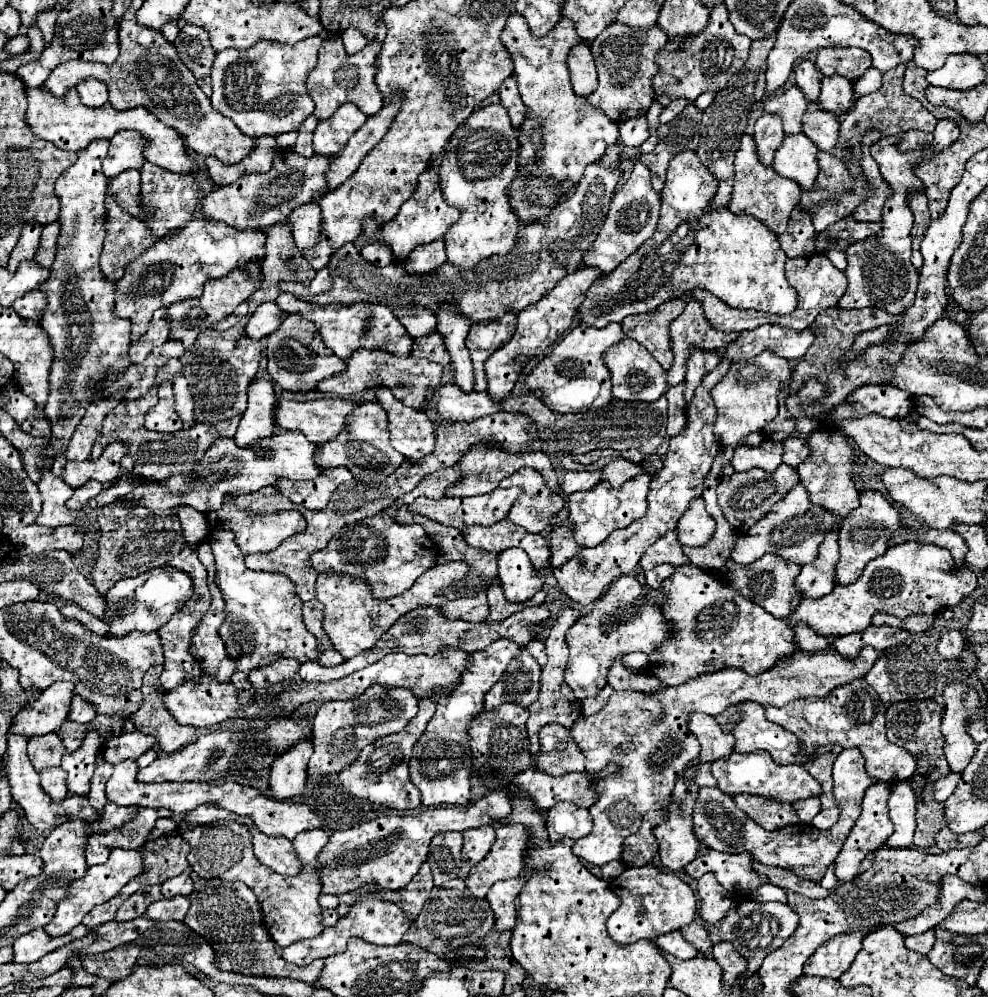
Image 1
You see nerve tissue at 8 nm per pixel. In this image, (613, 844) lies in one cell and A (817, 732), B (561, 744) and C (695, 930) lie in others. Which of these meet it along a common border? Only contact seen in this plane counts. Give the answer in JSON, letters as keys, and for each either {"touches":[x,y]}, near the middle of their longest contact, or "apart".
{"A":{"touches":[814,698]},"B":{"touches":[580,749]},"C":"apart"}

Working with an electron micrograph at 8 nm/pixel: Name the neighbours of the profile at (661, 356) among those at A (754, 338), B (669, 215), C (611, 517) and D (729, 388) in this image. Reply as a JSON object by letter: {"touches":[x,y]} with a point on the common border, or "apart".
{"A":"apart","B":{"touches":[652,309]},"C":"apart","D":"apart"}

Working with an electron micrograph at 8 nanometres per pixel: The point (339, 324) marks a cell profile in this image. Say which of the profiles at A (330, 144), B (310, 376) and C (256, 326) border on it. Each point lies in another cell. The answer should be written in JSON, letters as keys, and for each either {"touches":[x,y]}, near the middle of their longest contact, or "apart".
{"A":"apart","B":{"touches":[320,334]},"C":{"touches":[280,308]}}

